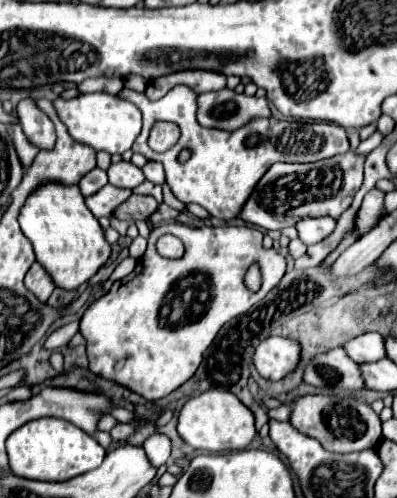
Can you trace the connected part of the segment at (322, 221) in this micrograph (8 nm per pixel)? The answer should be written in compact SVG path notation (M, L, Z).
M320 216L320 218L300 220L296 224L296 230L298 230L298 236L304 244L316 244L316 242L324 240L326 236L330 236L334 232L334 226L336 226L334 218Z

